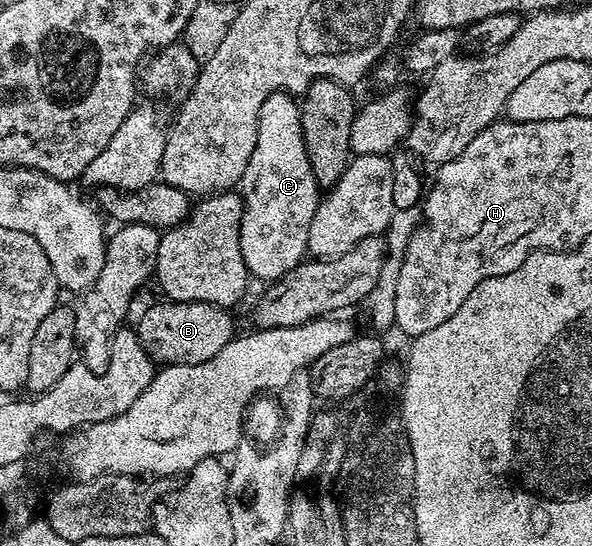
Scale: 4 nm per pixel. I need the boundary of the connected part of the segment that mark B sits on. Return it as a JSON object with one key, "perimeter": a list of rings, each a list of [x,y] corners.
{"perimeter":[[[160,299],[157,305],[150,306],[141,315],[140,322],[134,325],[134,332],[146,355],[150,355],[157,366],[197,365],[206,363],[206,359],[214,359],[214,355],[237,336],[238,329],[228,313],[231,312],[227,308],[210,303]]]}

